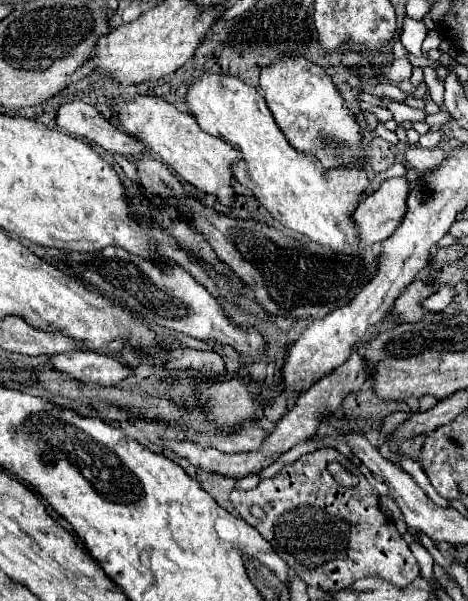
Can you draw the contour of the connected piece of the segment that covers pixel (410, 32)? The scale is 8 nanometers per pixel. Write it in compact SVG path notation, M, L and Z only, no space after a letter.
M405 16L403 32L401 32L399 40L403 42L407 52L411 52L413 56L421 56L421 44L423 44L427 32L429 32L429 28L425 26L423 20L413 20L413 18Z

